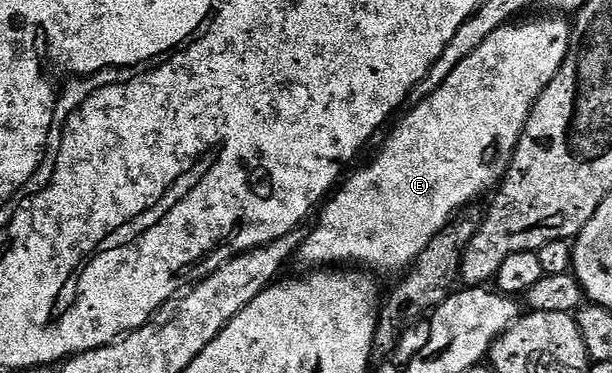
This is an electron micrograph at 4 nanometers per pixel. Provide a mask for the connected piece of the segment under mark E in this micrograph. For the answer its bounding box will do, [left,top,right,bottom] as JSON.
[298,16,572,274]

